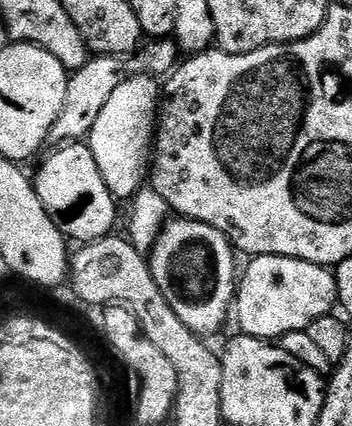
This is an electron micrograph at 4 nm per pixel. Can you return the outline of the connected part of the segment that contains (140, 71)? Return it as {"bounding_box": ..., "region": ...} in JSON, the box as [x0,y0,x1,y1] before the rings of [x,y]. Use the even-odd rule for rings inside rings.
{"bounding_box":[56,39,178,143],"region":[[[160,39],[149,45],[152,45],[149,49],[144,49],[141,53],[134,54],[133,57],[124,57],[128,55],[93,56],[82,68],[75,70],[69,76],[64,110],[60,112],[56,120],[56,129],[58,137],[60,133],[61,142],[80,143],[88,138],[92,134],[98,115],[102,115],[102,107],[106,107],[110,95],[114,95],[114,90],[122,87],[122,83],[128,77],[146,76],[160,79],[175,70],[178,64],[175,40]]]}

